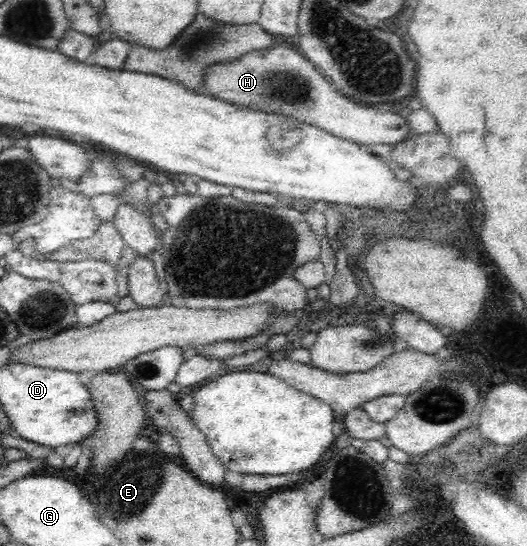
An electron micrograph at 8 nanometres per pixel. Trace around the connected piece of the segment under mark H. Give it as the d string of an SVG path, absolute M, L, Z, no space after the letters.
M295 46L255 50L231 64L211 66L205 84L196 90L243 107L293 117L368 148L374 144L393 146L411 134L403 114L360 105L343 96Z

